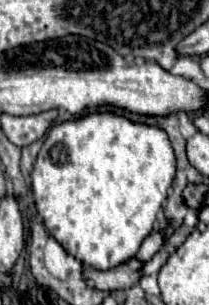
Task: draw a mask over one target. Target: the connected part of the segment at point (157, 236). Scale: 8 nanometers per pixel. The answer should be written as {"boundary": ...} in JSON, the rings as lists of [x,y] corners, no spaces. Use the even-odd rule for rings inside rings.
{"boundary":[[[161,230],[151,232],[151,234],[143,240],[143,244],[141,244],[141,248],[139,248],[137,258],[139,258],[139,260],[143,260],[143,262],[149,262],[149,260],[153,258],[153,254],[155,254],[161,246],[163,246],[163,232],[161,232]]]}

